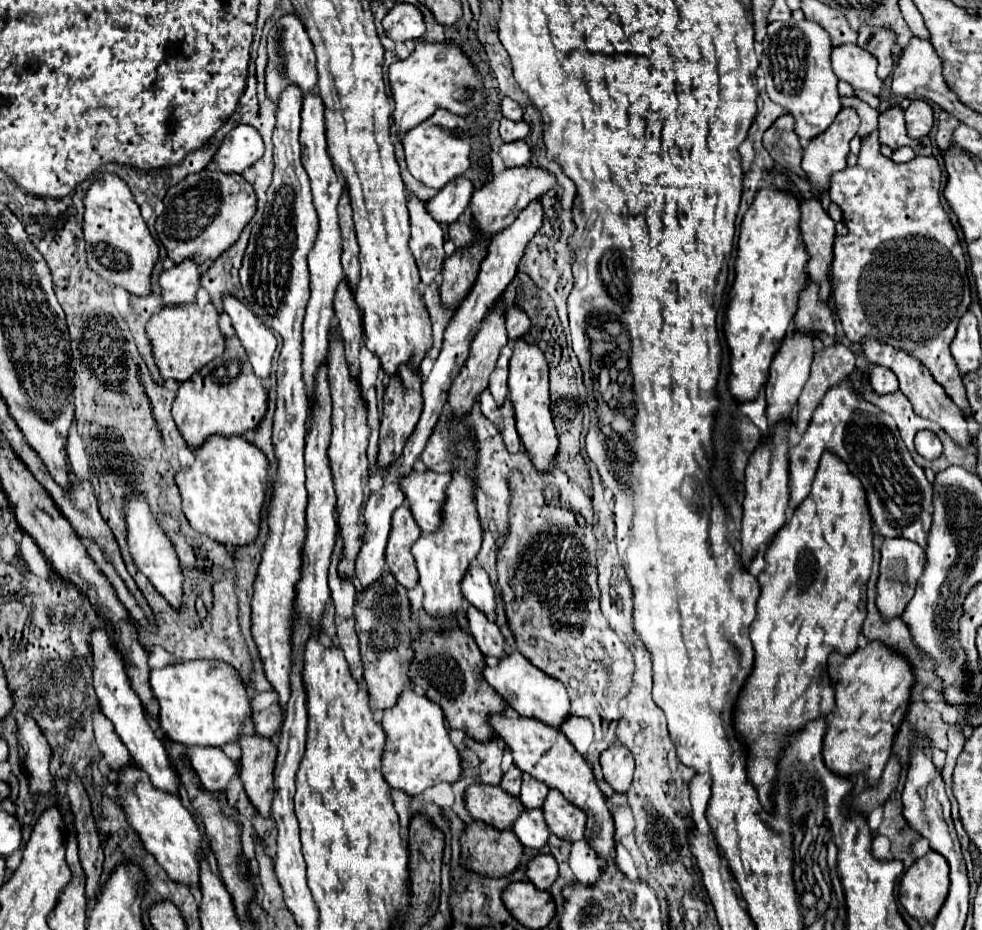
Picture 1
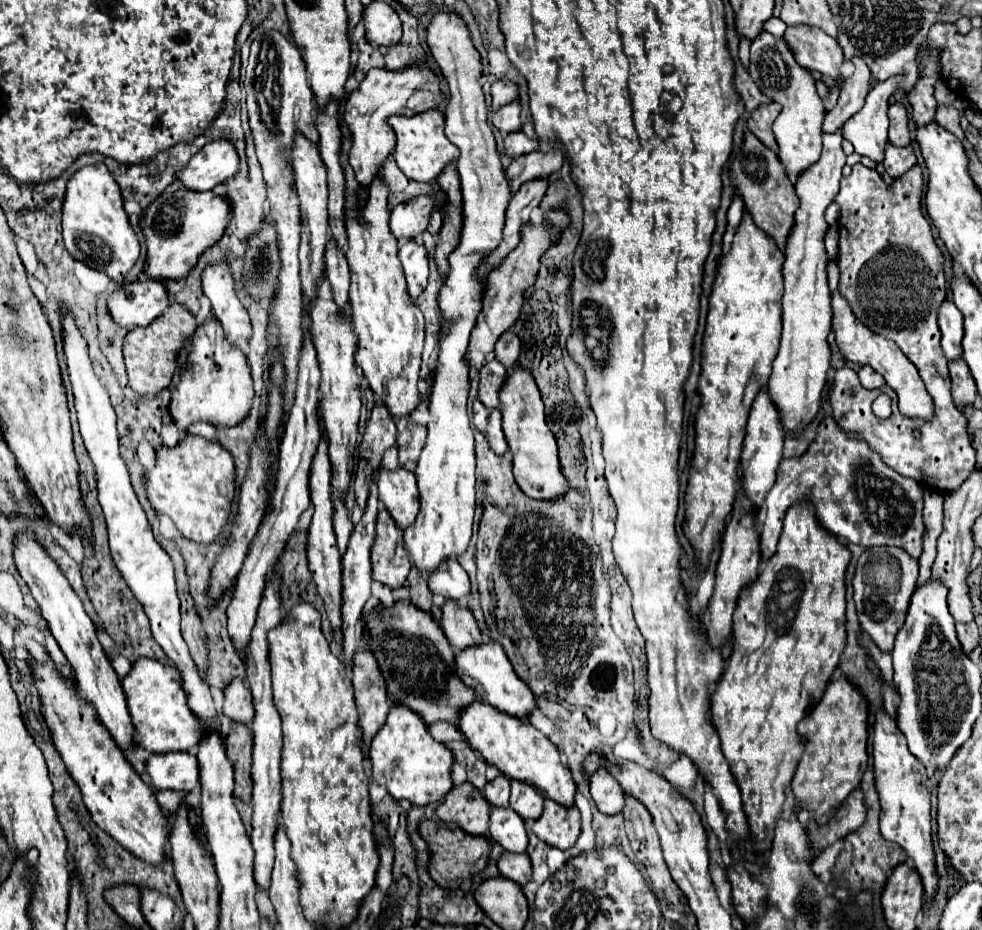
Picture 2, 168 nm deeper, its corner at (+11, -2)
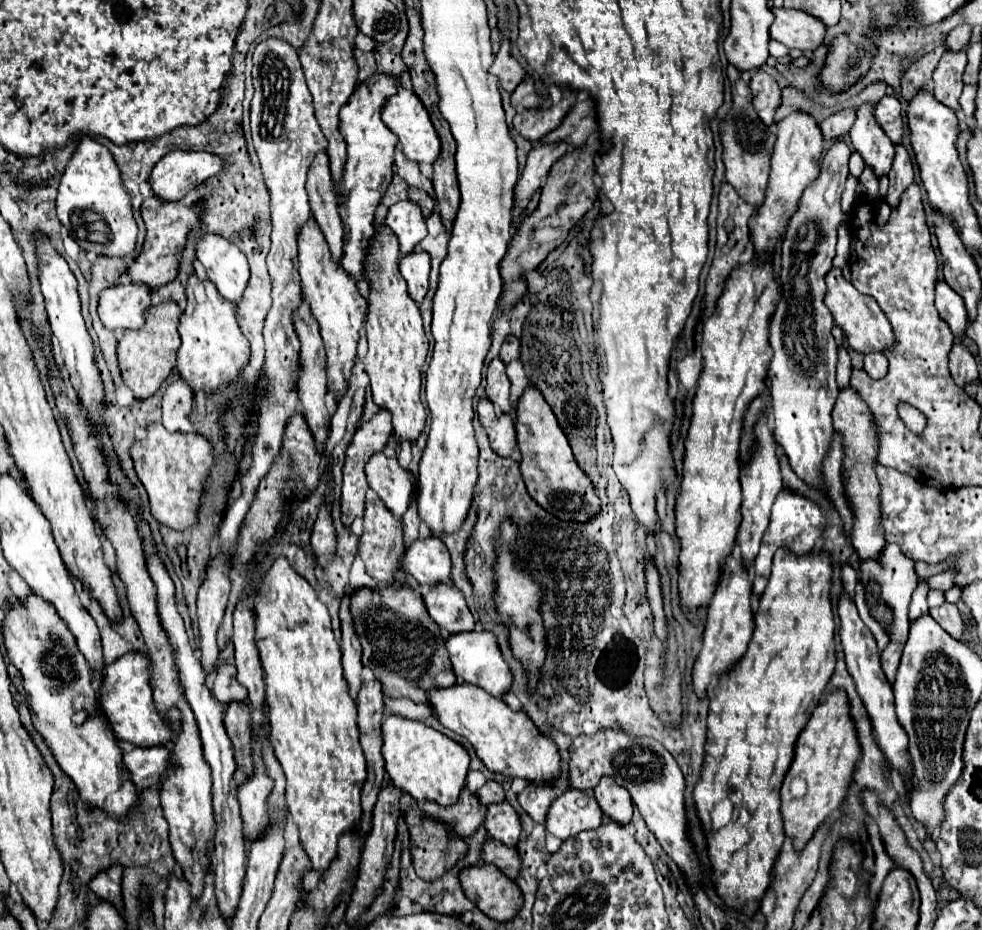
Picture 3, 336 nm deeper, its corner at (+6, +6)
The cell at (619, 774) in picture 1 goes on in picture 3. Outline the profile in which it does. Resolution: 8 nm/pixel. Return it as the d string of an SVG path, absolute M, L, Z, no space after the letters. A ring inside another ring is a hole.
M604 776L594 788L594 796L602 812L620 824L630 824L632 820L632 798L626 788L618 786L614 778Z

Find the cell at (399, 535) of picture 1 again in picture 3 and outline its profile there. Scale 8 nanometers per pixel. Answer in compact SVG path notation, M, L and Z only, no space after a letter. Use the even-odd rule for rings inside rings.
M370 500L364 512L364 534L360 536L358 552L366 564L366 572L378 580L380 584L392 584L394 574L400 570L400 562L404 558L404 532L402 524L392 516L392 512L384 506L382 500Z

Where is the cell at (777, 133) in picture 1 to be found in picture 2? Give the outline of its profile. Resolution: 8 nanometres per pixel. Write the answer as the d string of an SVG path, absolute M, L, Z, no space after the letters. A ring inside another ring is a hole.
M769 102L769 104L761 104L755 108L755 112L749 116L747 120L747 126L749 130L767 146L771 148L773 152L777 152L777 142L775 142L775 136L773 136L773 122L775 118L779 116L781 112L781 106L777 102Z

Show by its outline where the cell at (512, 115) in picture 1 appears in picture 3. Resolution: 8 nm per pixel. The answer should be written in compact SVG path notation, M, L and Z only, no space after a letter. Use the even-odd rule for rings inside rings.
M502 38L502 46L496 54L496 60L490 68L490 72L498 78L500 86L506 90L506 92L512 92L526 76L524 68L510 56L510 42L508 38Z

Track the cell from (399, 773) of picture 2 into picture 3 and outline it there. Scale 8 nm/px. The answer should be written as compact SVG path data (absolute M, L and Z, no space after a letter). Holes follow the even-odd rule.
M392 714L382 722L382 756L386 762L386 772L392 778L392 784L416 800L434 800L442 806L450 806L458 800L460 790L466 784L466 772L470 764L468 752L442 732Z

